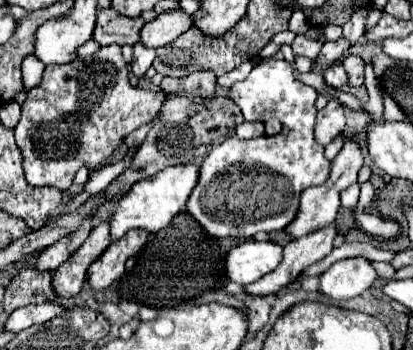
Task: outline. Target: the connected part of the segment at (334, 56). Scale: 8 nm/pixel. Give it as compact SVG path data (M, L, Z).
M340 38L340 40L336 40L336 42L324 42L324 46L322 46L322 50L320 50L320 56L318 56L318 64L320 64L322 68L326 68L326 66L338 62L340 58L346 56L346 50L348 50L350 46L352 46L352 44L350 44L346 38Z

